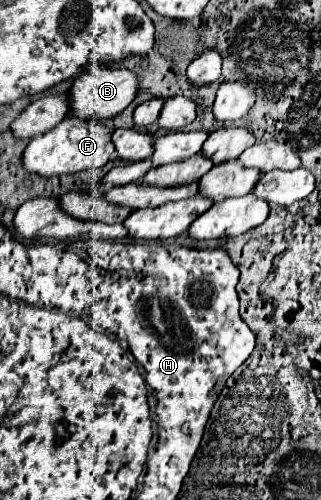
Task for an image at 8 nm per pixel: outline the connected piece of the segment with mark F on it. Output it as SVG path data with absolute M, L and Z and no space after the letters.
M65 118L53 130L29 140L23 152L23 168L27 172L33 172L45 178L75 174L75 172L81 172L75 168L89 170L89 168L105 166L111 160L113 152L115 152L115 146L111 142L111 130L105 124L101 124L99 120L91 120L91 124L83 124L83 120Z

